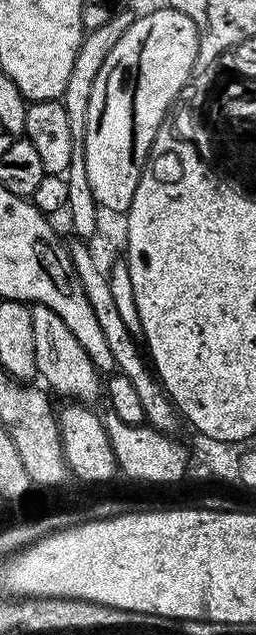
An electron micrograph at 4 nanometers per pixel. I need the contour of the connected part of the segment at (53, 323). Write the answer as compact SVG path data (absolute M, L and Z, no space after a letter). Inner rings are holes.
M40 303L31 307L33 317L33 345L37 345L37 369L41 379L44 379L59 395L67 395L68 400L84 405L94 404L94 399L101 395L101 373L93 365L89 353L81 349L77 337L73 337L69 325Z

